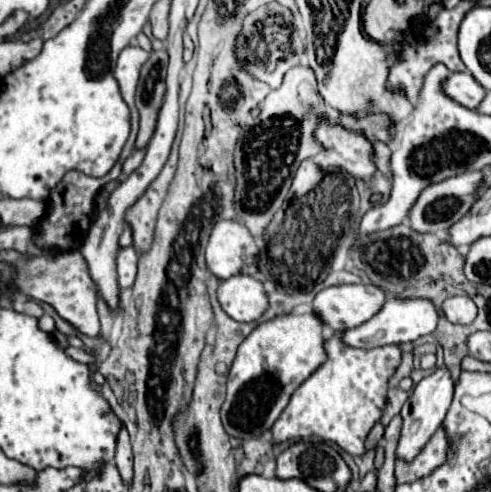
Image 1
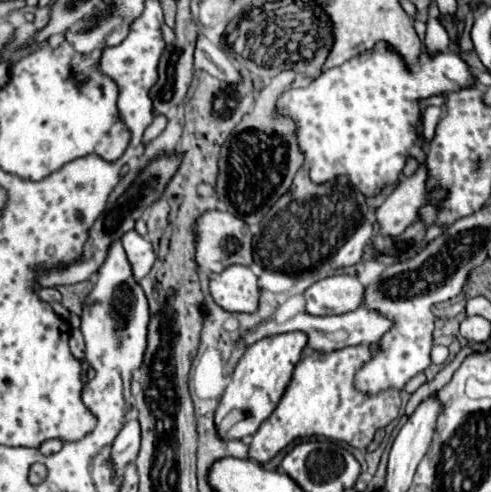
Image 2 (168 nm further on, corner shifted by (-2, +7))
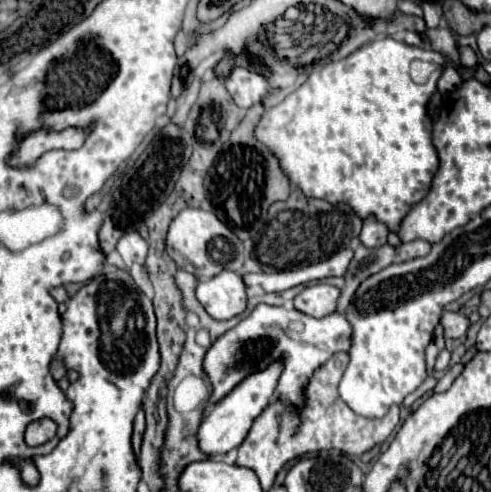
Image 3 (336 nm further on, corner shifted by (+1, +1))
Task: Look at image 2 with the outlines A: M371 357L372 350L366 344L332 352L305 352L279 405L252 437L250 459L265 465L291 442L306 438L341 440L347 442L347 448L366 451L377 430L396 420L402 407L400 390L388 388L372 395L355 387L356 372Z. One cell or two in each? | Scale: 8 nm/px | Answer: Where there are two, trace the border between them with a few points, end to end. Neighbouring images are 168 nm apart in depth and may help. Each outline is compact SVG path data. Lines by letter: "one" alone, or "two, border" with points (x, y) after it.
A: one

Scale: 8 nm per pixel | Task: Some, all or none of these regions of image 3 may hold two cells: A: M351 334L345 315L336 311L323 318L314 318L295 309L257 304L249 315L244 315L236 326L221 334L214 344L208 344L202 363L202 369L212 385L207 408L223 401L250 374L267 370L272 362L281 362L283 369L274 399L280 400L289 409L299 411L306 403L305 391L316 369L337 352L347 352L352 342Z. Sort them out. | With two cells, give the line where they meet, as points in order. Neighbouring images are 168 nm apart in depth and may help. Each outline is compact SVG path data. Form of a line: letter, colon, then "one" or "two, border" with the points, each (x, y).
A: one

